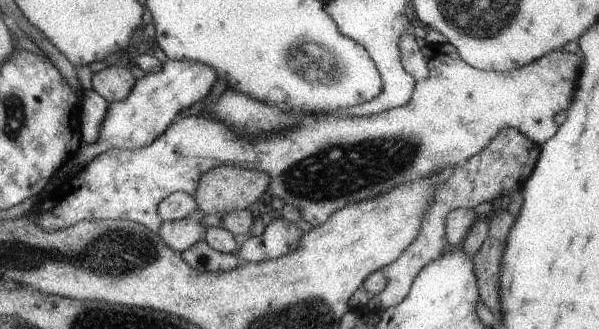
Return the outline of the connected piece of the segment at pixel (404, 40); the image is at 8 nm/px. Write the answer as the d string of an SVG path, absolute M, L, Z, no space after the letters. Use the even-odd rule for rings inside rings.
M408 20L406 32L398 40L398 52L400 64L405 72L408 72L414 81L424 80L428 76L426 67L427 50L419 49L413 36L412 21Z

